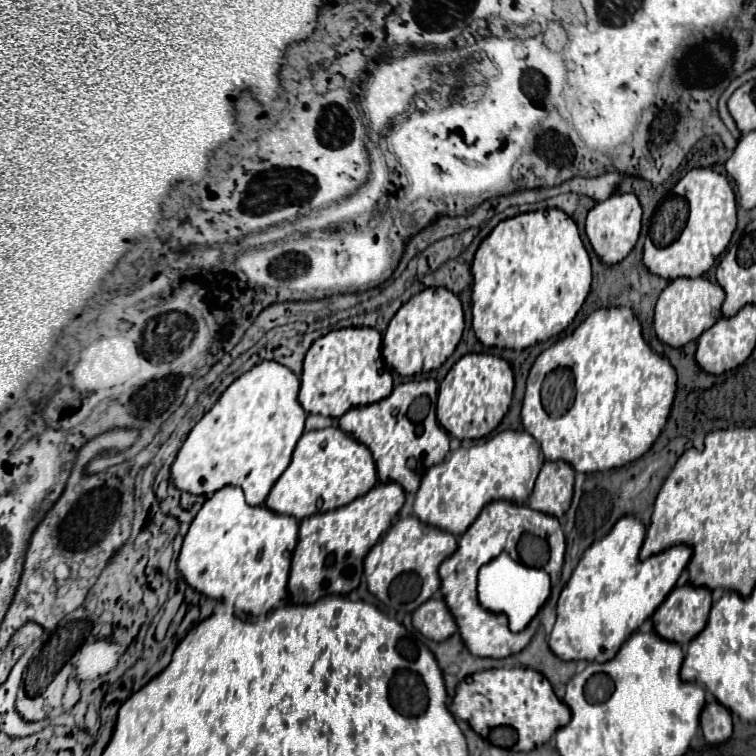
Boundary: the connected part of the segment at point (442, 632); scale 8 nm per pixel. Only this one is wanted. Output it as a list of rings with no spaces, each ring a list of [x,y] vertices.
[[[430,598],[412,614],[412,624],[426,636],[436,642],[446,640],[456,632],[456,622],[442,598]]]

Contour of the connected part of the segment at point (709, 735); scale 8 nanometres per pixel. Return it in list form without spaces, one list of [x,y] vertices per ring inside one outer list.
[[[710,702],[700,714],[700,728],[706,742],[724,742],[732,734],[732,714],[720,702]]]

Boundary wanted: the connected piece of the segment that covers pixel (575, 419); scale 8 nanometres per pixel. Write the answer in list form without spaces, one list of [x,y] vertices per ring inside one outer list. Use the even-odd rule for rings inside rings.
[[[600,308],[594,310],[572,334],[564,336],[536,358],[526,382],[526,396],[520,416],[524,428],[536,438],[536,442],[540,442],[546,460],[564,460],[576,472],[602,472],[620,468],[652,448],[666,424],[674,394],[676,370],[666,358],[652,352],[652,348],[644,342],[642,328],[634,312],[630,308]],[[556,368],[574,370],[576,398],[572,408],[564,416],[550,418],[544,410],[540,410],[540,384],[544,376]]]

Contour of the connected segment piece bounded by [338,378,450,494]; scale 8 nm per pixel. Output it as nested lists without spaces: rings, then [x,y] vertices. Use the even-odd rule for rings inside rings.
[[[423,378],[420,381],[409,381],[396,386],[392,394],[380,402],[358,406],[348,410],[340,420],[338,428],[346,434],[352,434],[360,444],[368,446],[372,458],[376,462],[376,472],[382,484],[396,482],[404,488],[406,494],[414,494],[426,474],[426,470],[438,462],[442,462],[448,454],[448,434],[438,424],[436,417],[436,402],[439,385],[432,378]],[[428,396],[431,400],[429,415],[424,416],[422,422],[414,422],[406,416],[408,406],[414,398]]]

